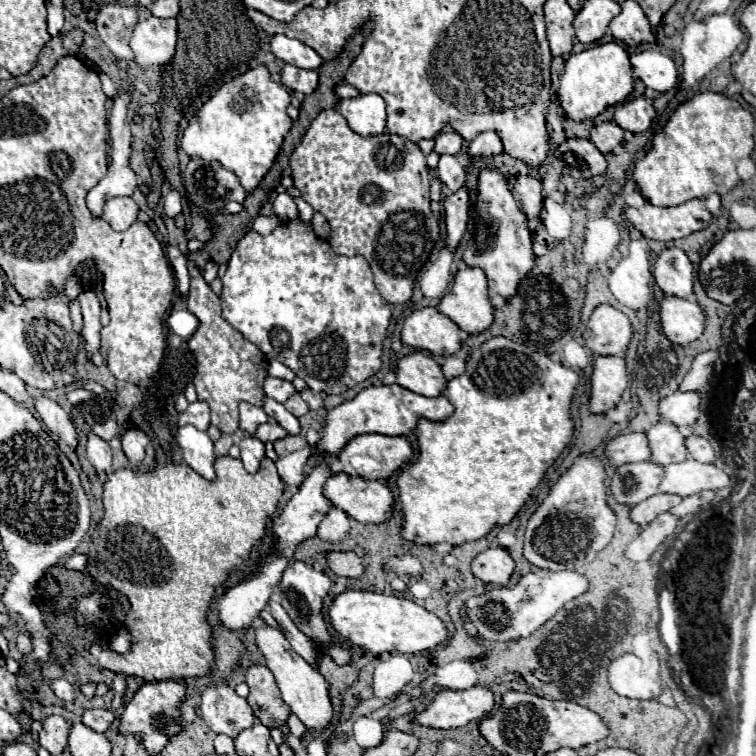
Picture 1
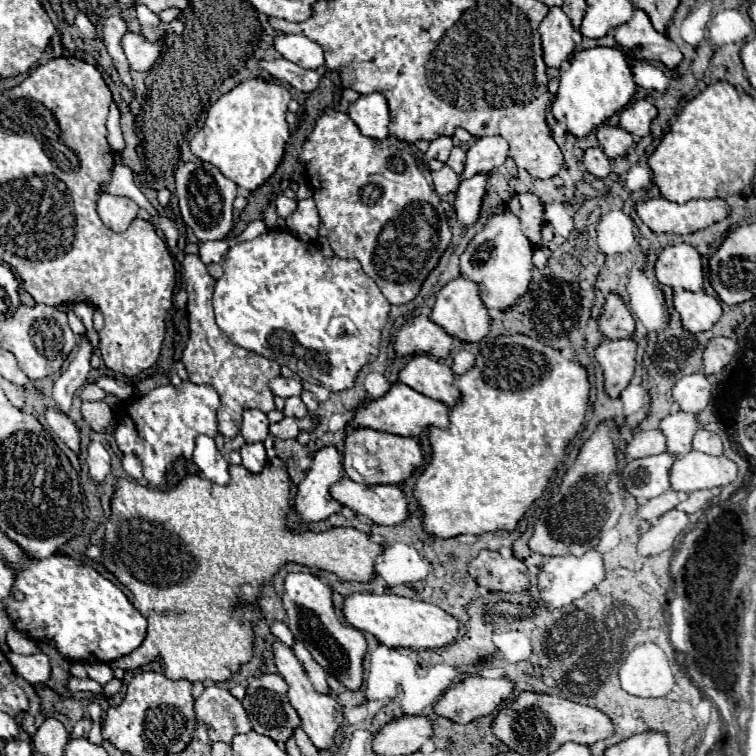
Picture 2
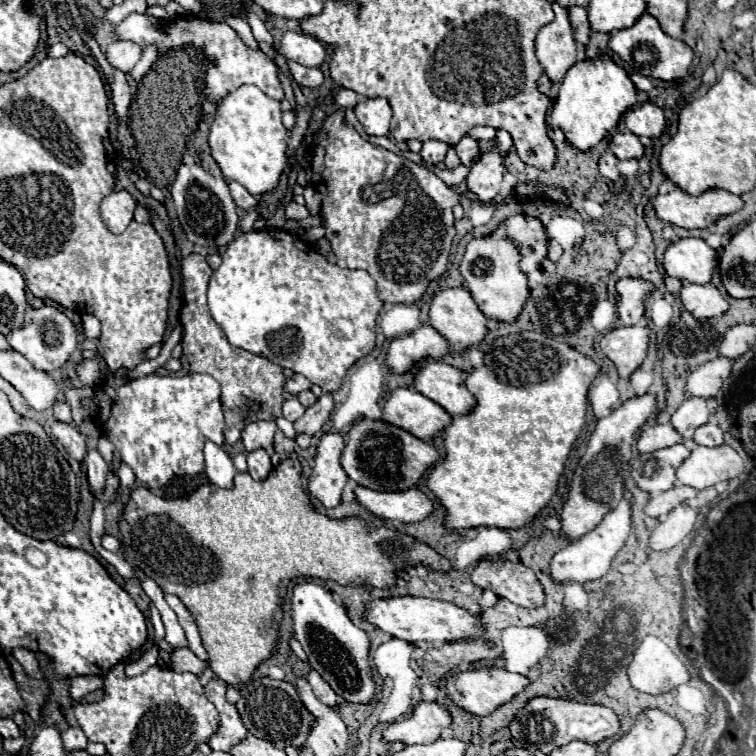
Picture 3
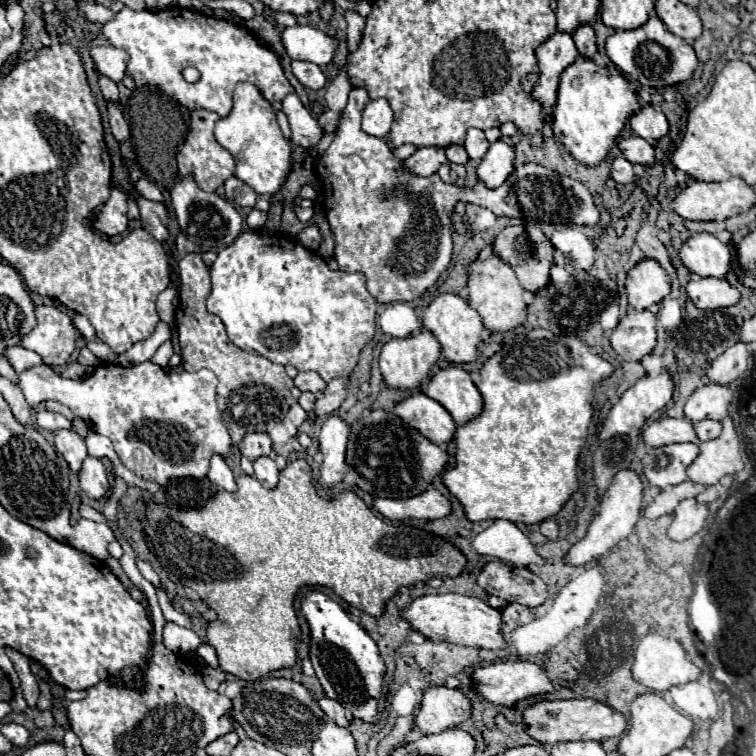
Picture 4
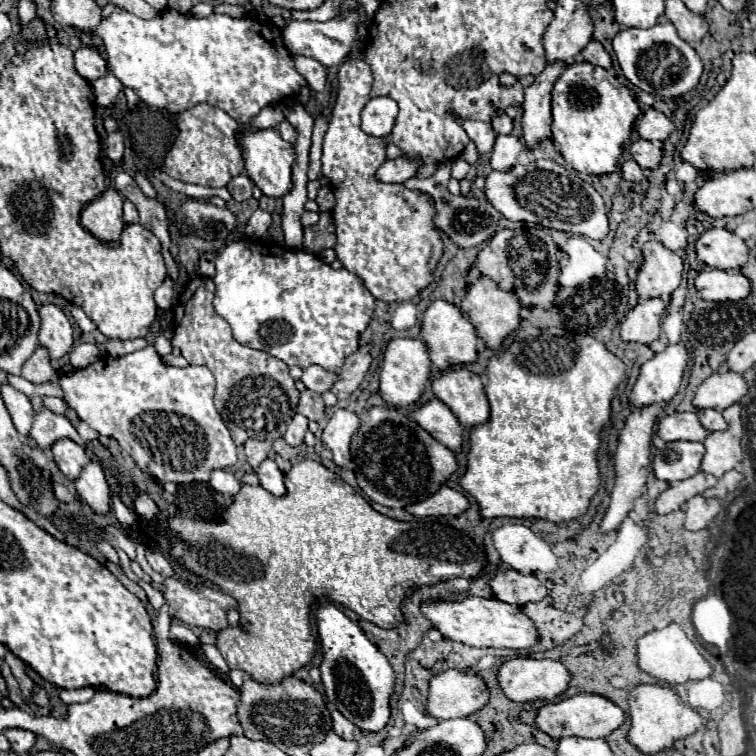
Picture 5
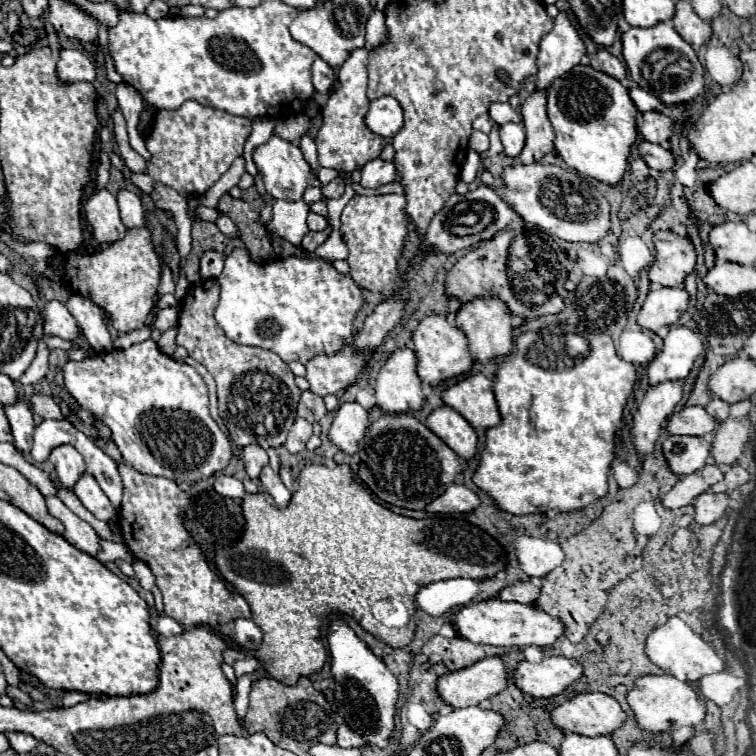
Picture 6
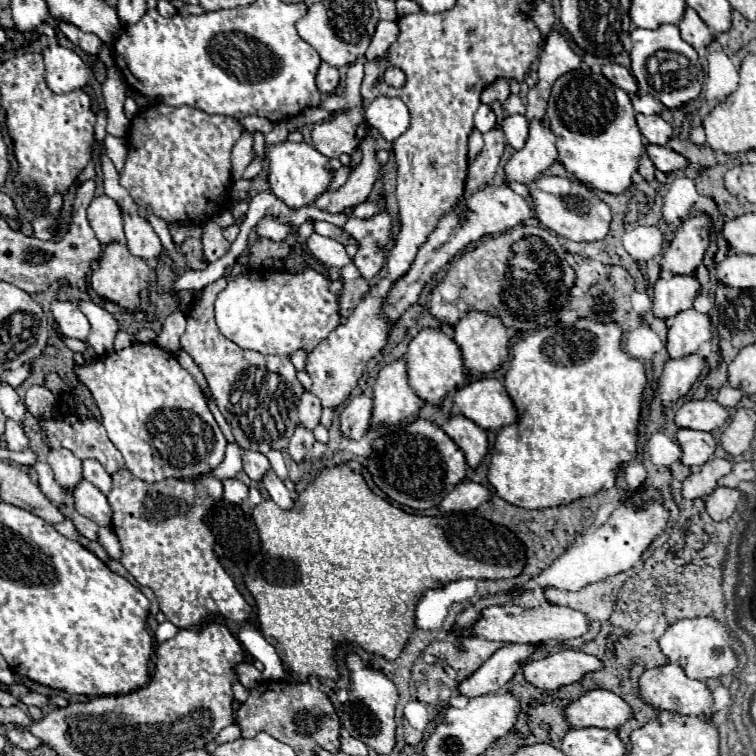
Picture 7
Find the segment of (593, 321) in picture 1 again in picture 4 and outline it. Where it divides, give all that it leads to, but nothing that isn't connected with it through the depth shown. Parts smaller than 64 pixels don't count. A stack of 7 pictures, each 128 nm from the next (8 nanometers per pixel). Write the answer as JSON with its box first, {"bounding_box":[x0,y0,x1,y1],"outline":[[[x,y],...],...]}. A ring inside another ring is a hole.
{"bounding_box":[626,260,670,312],"outline":[[[642,260],[626,276],[626,294],[630,308],[642,312],[652,310],[670,294],[670,276],[654,260]]]}

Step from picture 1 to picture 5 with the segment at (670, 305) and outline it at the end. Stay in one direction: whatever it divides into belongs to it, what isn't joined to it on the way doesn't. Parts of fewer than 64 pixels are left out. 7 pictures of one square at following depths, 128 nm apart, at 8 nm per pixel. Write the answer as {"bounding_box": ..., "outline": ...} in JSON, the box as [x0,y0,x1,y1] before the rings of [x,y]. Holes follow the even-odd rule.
{"bounding_box":[694,268,750,302],"outline":[[[704,268],[696,276],[694,286],[706,302],[738,302],[750,292],[748,278],[744,278],[742,274],[720,272],[714,268]]]}

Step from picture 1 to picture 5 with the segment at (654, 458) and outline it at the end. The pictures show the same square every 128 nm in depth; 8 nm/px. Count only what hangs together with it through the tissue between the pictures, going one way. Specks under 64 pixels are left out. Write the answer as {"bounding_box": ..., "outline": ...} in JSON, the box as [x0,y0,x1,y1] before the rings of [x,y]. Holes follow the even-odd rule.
{"bounding_box":[692,372,746,410],"outline":[[[718,372],[702,382],[692,404],[696,410],[726,410],[746,394],[746,380],[736,372]]]}

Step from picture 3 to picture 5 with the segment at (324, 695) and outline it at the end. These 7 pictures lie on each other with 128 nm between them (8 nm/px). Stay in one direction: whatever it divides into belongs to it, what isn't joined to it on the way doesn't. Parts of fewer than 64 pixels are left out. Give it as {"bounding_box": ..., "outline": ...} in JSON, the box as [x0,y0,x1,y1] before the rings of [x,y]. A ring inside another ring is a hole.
{"bounding_box":[330,710,360,740],"outline":[[[332,710],[330,716],[332,716],[332,730],[338,736],[344,736],[346,740],[356,740],[358,738],[358,734],[360,734],[358,728],[350,720],[346,720],[338,710]]]}

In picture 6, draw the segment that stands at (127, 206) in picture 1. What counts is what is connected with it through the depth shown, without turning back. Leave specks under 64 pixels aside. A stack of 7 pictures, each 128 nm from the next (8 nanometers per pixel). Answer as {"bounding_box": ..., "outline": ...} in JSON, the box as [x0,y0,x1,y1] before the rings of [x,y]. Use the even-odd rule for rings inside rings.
{"bounding_box":[84,188,126,242],"outline":[[[106,188],[94,192],[84,204],[84,216],[92,226],[92,236],[98,242],[116,242],[124,236],[126,226],[118,214],[116,196],[110,194]]]}

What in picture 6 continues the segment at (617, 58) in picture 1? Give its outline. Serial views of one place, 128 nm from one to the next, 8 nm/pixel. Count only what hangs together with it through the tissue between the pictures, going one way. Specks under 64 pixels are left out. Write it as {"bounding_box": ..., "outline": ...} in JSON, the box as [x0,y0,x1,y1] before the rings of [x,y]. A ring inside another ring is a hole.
{"bounding_box":[548,64,638,184],"outline":[[[578,64],[548,88],[548,118],[556,132],[556,154],[570,168],[604,184],[618,184],[628,168],[628,154],[638,136],[636,116],[638,110],[628,90],[592,66]]]}

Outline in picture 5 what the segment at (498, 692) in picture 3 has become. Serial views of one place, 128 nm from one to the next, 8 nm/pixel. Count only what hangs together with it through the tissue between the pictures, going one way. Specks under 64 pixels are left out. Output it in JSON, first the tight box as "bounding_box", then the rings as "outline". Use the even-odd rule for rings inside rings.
{"bounding_box":[496,658,570,702],"outline":[[[514,658],[514,662],[512,660],[506,660],[498,668],[496,680],[498,680],[504,696],[510,698],[512,702],[530,702],[530,700],[552,700],[552,698],[560,696],[562,692],[566,692],[570,676],[568,676],[568,670],[564,668],[564,664],[558,662],[558,660]]]}

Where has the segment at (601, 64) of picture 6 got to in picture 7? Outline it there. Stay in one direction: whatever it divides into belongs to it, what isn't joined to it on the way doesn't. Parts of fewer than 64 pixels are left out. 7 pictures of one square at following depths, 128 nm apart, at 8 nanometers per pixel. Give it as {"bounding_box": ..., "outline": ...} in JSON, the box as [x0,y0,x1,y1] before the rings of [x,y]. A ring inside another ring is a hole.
{"bounding_box":[602,62,638,96],"outline":[[[608,62],[608,64],[602,66],[602,74],[604,74],[612,84],[616,84],[616,86],[622,88],[622,90],[626,90],[630,96],[636,96],[636,92],[638,92],[636,80],[634,80],[634,76],[630,74],[630,70],[626,70],[624,66],[614,64],[614,62]]]}

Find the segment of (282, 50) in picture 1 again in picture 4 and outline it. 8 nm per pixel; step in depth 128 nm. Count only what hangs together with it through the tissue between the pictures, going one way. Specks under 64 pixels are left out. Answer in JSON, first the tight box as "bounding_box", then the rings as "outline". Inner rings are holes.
{"bounding_box":[282,26,336,66],"outline":[[[292,26],[282,32],[282,44],[292,60],[306,60],[318,66],[332,62],[336,42],[312,26]]]}

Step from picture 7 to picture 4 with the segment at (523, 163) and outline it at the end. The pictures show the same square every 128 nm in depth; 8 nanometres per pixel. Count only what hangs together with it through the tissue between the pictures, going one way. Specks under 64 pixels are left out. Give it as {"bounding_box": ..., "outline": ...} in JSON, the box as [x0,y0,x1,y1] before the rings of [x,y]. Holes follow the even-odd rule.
{"bounding_box":[532,30,578,108],"outline":[[[560,30],[536,48],[540,74],[532,96],[540,100],[544,108],[550,108],[556,102],[560,74],[564,72],[566,66],[570,66],[576,60],[576,56],[578,56],[578,50],[574,46],[572,36]]]}

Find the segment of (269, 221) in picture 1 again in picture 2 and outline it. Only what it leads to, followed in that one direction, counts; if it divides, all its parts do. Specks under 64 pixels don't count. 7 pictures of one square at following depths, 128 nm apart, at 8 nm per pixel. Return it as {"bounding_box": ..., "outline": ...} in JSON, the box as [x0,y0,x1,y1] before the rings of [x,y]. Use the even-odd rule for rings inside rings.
{"bounding_box":[238,220,268,240],"outline":[[[254,220],[254,222],[250,222],[250,224],[246,226],[246,230],[238,236],[238,240],[252,240],[252,238],[264,234],[264,232],[268,232],[264,220]]]}

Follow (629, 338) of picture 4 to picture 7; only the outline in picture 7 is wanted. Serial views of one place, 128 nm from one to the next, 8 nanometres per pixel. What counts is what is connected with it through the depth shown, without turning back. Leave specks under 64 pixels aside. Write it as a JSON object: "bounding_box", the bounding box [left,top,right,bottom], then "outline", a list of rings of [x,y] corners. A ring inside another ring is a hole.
{"bounding_box":[654,274,700,318],"outline":[[[660,274],[654,284],[654,316],[656,318],[672,318],[684,310],[690,310],[696,294],[700,292],[700,284],[694,276],[672,276]]]}

